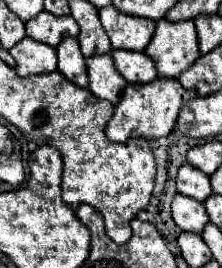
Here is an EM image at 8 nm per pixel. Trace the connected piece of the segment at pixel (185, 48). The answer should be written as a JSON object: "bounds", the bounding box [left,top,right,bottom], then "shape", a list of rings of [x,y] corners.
{"bounds":[145,21,201,79],"shape":[[[157,21],[155,35],[145,47],[145,53],[153,59],[159,79],[177,79],[201,55],[197,47],[197,33],[193,21]]]}

